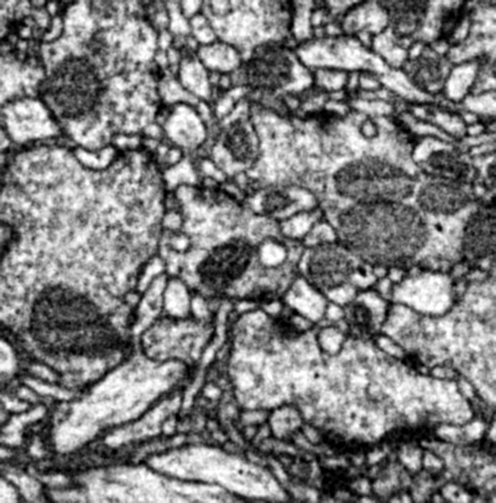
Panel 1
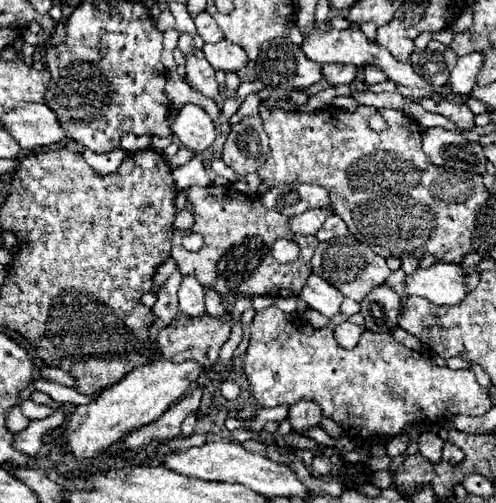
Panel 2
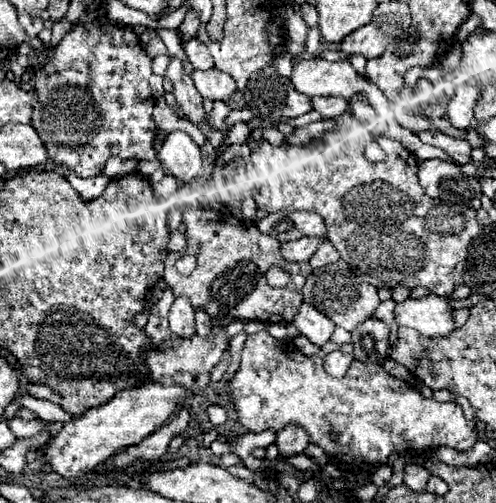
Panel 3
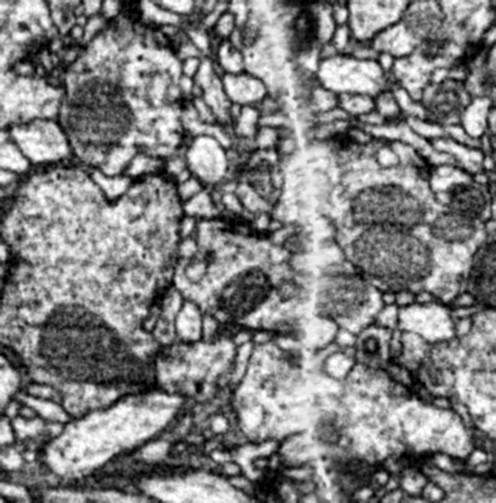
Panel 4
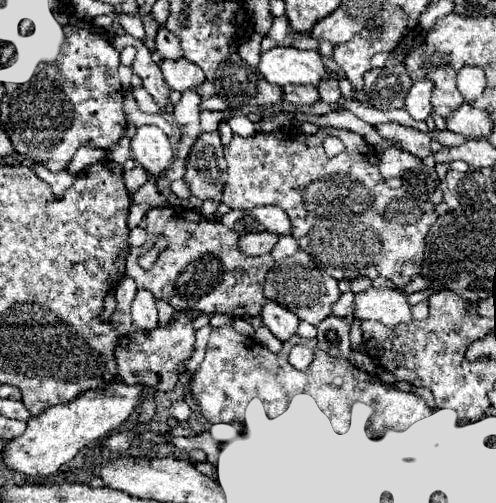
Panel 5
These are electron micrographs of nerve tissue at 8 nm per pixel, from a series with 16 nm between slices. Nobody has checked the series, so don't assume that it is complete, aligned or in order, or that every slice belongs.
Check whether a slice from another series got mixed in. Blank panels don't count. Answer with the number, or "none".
none

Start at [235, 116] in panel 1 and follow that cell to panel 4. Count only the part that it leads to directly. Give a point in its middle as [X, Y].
[268, 136]

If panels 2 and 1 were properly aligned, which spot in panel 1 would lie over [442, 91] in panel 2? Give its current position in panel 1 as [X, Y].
[434, 100]

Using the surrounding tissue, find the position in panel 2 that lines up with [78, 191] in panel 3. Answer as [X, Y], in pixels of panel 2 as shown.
[93, 167]

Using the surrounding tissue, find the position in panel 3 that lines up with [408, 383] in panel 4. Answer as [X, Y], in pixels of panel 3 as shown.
[406, 378]

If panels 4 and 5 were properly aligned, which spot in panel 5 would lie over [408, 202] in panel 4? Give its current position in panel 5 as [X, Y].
[358, 189]

